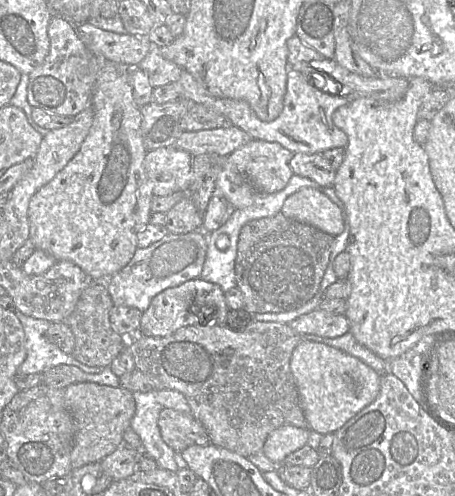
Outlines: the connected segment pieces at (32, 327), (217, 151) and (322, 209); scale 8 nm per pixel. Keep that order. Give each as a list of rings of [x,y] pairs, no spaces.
[[[18,310],[15,313],[25,333],[27,350],[26,358],[18,369],[19,374],[43,373],[61,364],[76,366],[89,374],[98,374],[106,368],[87,366],[49,342],[45,333],[50,321],[27,316]]]
[[[233,125],[196,132],[183,132],[173,146],[190,155],[227,157],[252,140],[252,137]]]
[[[302,188],[290,195],[281,212],[287,218],[314,226],[334,237],[344,229],[340,208],[315,188]]]

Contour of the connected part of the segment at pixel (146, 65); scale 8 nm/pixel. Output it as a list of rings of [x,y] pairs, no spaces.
[[[153,48],[137,67],[148,75],[153,88],[179,81],[184,70],[174,62],[163,58],[159,52]]]

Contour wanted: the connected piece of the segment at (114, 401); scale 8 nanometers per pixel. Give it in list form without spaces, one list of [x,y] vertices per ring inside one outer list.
[[[88,381],[71,384],[64,391],[65,402],[75,424],[70,457],[72,468],[101,462],[124,442],[124,432],[131,426],[136,410],[133,392],[122,386],[112,387]]]

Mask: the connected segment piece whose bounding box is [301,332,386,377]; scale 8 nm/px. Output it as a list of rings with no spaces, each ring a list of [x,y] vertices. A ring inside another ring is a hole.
[[[350,332],[337,338],[324,338],[311,334],[301,336],[302,340],[320,342],[358,358],[378,373],[380,377],[386,374],[386,361],[360,345]]]

